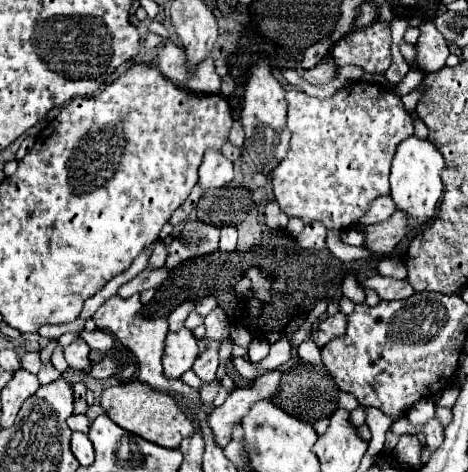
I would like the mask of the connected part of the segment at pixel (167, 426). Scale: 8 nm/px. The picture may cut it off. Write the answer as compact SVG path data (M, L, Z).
M132 380L128 384L116 384L104 390L100 404L116 424L164 448L178 448L182 438L192 436L194 432L192 420L176 406L176 400L170 394L152 390L148 388L148 384L142 384L138 380Z

